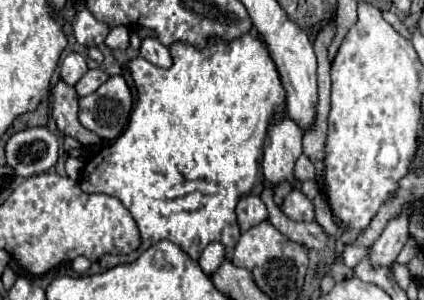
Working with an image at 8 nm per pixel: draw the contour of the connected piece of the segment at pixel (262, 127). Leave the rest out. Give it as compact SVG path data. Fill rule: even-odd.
M245 33L235 41L209 39L203 49L177 41L169 51L173 59L169 69L159 69L141 57L129 61L127 67L137 87L137 103L132 110L131 121L125 133L102 149L83 171L81 189L85 193L117 197L129 209L141 233L141 247L135 253L103 255L99 259L103 269L133 263L143 251L161 239L175 243L193 261L197 261L201 251L213 241L223 243L231 253L241 235L235 213L239 199L253 193L261 195L265 189L265 179L263 175L259 177L263 143L273 117L283 115L287 103L281 77L267 45L259 35Z

